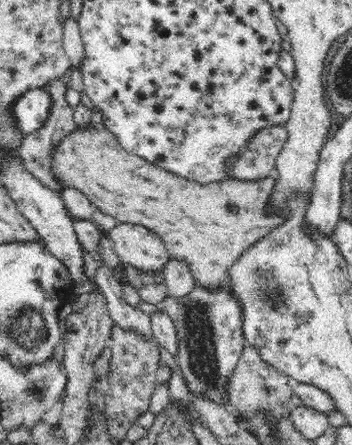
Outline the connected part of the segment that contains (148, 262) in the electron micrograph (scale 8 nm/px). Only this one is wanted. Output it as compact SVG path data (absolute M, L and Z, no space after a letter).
M118 223L106 235L113 241L113 250L123 264L131 265L143 275L163 273L165 263L169 261L170 254L165 248L165 243L148 228L131 223Z

